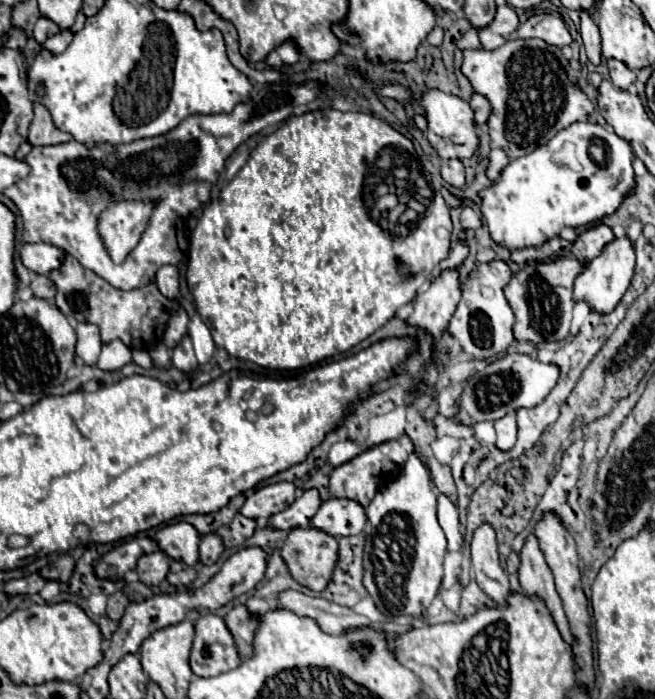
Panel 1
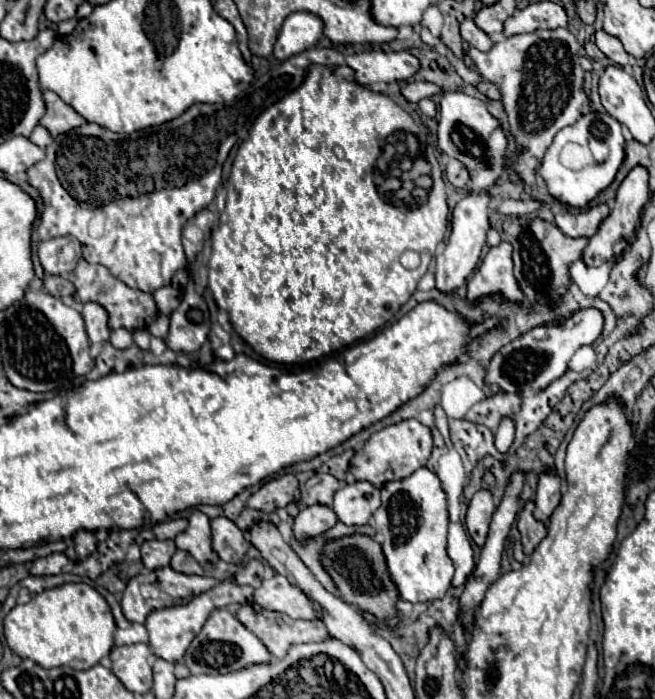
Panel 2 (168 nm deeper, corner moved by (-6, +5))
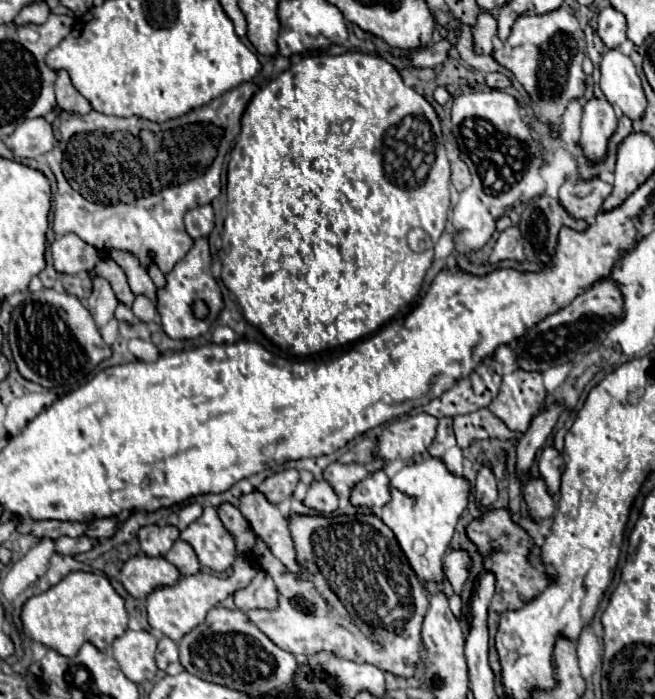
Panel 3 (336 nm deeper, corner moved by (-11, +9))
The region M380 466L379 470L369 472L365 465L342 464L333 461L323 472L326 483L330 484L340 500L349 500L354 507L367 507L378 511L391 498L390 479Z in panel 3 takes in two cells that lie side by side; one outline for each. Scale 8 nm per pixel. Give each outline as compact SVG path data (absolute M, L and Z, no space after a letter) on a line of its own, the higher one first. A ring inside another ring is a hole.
M333 461L324 469L323 481L330 484L340 500L348 500L352 487L362 479L367 478L369 473L363 464L357 462L342 464Z
M380 466L367 475L352 487L351 494L348 498L354 507L367 507L373 511L378 511L384 507L391 498L390 479L387 473Z

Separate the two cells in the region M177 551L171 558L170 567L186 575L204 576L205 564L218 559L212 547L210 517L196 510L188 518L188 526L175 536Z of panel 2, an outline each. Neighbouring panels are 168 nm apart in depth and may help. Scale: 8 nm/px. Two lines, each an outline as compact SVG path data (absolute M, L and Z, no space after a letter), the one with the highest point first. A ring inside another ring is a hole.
M196 510L188 518L188 526L175 536L177 549L187 551L202 567L218 559L212 547L210 517Z
M177 549L173 558L171 558L170 567L172 567L174 571L185 573L186 575L204 576L204 570L201 564L196 561L190 553L180 549Z

